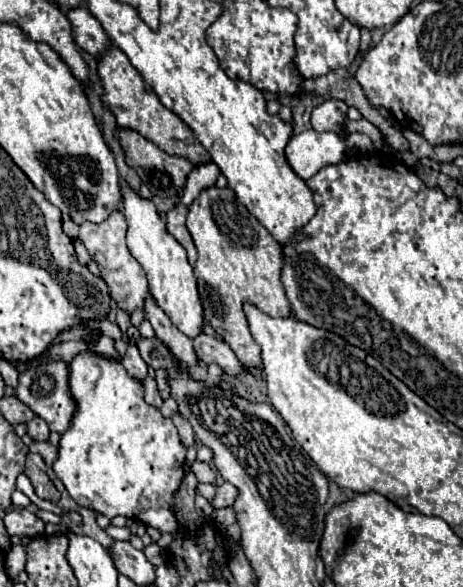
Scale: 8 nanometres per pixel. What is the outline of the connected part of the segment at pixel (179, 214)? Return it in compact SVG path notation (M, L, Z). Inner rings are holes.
M175 206L167 212L167 218L165 218L165 226L167 226L167 232L187 250L189 254L189 262L195 264L197 260L197 250L195 250L195 244L191 240L191 234L185 226L185 218L187 218L187 212L189 208L187 206Z

